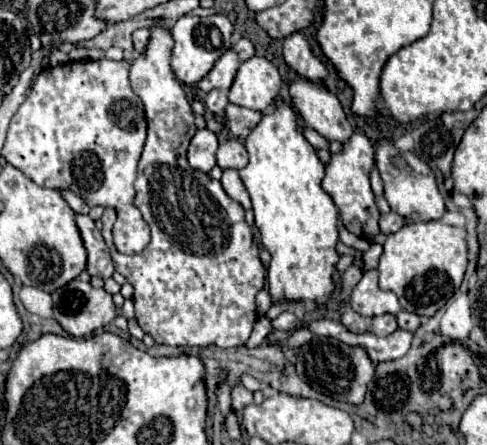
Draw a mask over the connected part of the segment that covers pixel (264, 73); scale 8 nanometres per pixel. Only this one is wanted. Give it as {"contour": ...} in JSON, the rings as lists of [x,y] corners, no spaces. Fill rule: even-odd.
{"contour":[[[250,57],[240,65],[236,79],[228,91],[228,99],[240,107],[264,113],[274,105],[280,85],[280,73],[268,59]]]}

